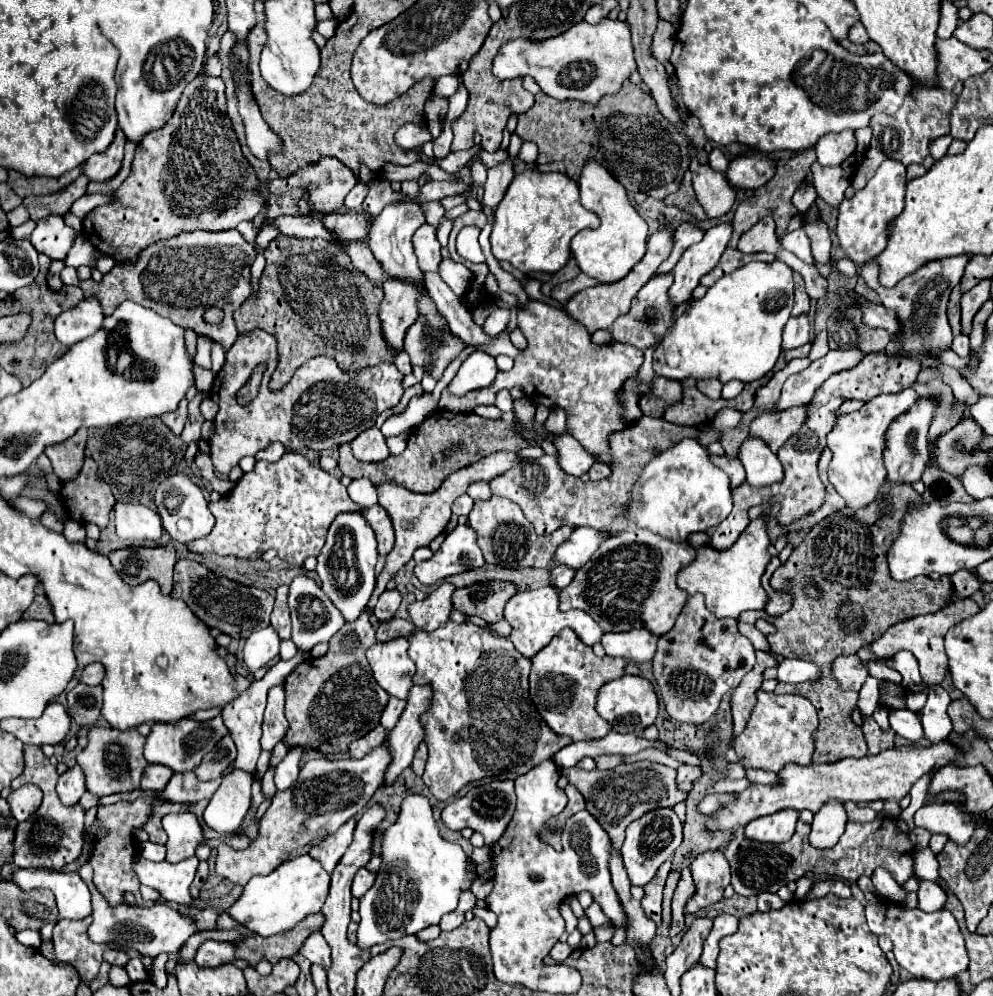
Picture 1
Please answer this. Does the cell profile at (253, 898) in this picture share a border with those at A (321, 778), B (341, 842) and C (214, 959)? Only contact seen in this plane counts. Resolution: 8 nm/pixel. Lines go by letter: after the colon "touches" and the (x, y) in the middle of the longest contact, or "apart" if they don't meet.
A: touches (274, 868)
B: touches (319, 864)
C: apart

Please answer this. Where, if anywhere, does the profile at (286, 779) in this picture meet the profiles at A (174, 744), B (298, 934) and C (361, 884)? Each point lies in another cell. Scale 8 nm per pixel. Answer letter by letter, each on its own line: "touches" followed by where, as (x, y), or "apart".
A: apart
B: apart
C: apart

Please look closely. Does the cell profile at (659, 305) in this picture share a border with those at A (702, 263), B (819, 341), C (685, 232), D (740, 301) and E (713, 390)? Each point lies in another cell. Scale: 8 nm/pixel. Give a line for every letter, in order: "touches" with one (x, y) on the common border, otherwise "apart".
A: touches (667, 291)
B: apart
C: touches (662, 274)
D: touches (667, 330)
E: apart

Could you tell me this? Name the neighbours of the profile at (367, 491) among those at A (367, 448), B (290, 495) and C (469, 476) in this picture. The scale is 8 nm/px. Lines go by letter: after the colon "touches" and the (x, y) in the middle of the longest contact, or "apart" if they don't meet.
A: apart
B: touches (352, 500)
C: touches (377, 493)

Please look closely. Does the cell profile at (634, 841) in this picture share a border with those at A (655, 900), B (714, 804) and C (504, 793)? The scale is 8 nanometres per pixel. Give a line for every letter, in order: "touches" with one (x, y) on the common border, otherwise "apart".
A: touches (657, 871)
B: apart
C: apart

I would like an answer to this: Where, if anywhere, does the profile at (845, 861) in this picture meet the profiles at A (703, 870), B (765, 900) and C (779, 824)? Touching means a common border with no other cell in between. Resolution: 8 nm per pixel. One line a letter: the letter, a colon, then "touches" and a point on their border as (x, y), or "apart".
A: touches (728, 864)
B: touches (766, 892)
C: touches (767, 842)

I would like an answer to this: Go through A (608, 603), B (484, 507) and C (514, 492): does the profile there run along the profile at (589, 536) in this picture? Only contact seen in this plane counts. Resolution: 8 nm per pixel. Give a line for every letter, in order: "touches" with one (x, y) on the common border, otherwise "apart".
A: touches (593, 553)
B: touches (559, 545)
C: touches (594, 529)

